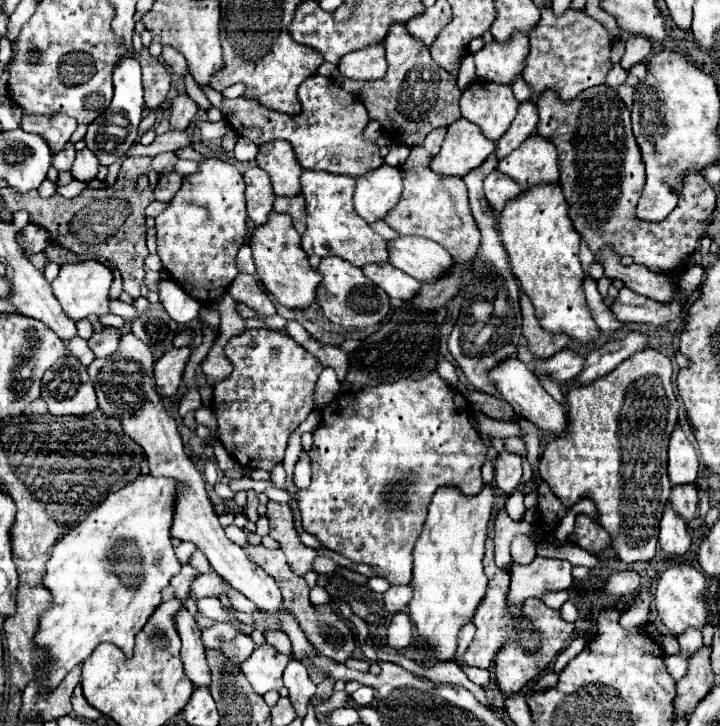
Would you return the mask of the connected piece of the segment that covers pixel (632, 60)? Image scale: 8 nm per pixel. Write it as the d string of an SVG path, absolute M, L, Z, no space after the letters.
M630 36L626 40L626 52L624 52L622 60L620 60L620 66L626 72L630 72L632 66L636 66L640 62L646 62L650 52L652 52L652 48L650 48L650 40L648 38L644 38L644 36Z

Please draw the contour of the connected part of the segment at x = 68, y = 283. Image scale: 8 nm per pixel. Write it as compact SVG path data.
M86 260L86 262L76 262L76 264L62 264L60 266L60 274L58 278L52 282L52 290L62 306L62 310L66 312L66 316L70 316L74 322L88 318L90 314L96 316L104 316L110 314L110 286L112 286L112 270L108 266L104 266L98 260Z

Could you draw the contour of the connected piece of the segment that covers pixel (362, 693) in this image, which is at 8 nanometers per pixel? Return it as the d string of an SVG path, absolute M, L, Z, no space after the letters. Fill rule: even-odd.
M360 686L350 698L354 700L356 706L370 706L372 700L374 700L374 692L372 692L372 688L368 688L368 686Z

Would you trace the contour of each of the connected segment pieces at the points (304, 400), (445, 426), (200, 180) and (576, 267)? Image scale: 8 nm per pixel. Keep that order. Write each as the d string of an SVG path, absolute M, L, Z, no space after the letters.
M246 330L244 334L232 336L224 346L224 354L234 366L232 374L220 380L212 396L212 412L218 420L218 440L234 456L234 460L244 468L262 468L272 470L276 462L284 460L284 450L290 434L306 420L306 416L316 408L314 404L314 386L324 370L320 360L308 354L300 344L296 344L288 334L276 330Z
M428 372L428 376L414 380L414 378L400 378L396 382L386 382L386 384L378 384L378 386L366 386L360 392L352 394L352 396L338 396L336 402L328 404L322 410L322 422L318 424L318 428L312 432L314 436L314 444L310 448L310 460L312 460L312 482L308 488L298 490L296 492L296 502L298 508L302 510L302 526L306 532L318 536L318 540L330 548L332 552L338 552L340 556L356 562L356 564L370 564L372 568L378 570L378 576L386 578L390 584L410 584L412 580L412 548L422 532L424 520L426 520L426 512L428 512L428 504L436 492L438 486L458 486L462 488L462 492L466 494L476 494L482 488L482 476L480 476L480 468L486 460L486 446L480 440L478 430L472 424L472 408L470 402L458 392L452 390L452 386L436 372Z
M216 156L204 158L198 162L198 172L184 176L182 188L170 200L168 208L156 216L156 244L164 270L184 292L200 304L212 306L212 300L220 300L238 276L234 258L248 232L246 220L244 180L238 168Z
M558 182L536 184L508 200L500 214L498 230L510 256L512 272L520 280L526 296L532 300L540 326L550 332L566 332L580 344L596 340L598 326L590 316L582 292L584 270L578 260L580 234L568 214L568 202L562 186Z

